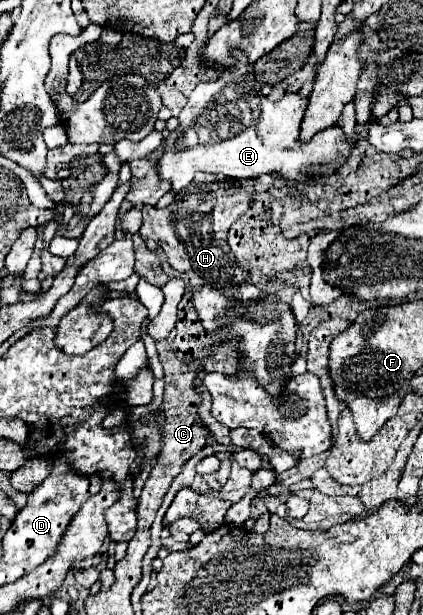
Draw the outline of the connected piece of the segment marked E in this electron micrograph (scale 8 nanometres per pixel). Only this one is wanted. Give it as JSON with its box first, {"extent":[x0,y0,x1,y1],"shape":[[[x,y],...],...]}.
{"extent":[159,48,377,192],"shape":[[[231,48],[229,54],[237,60],[237,64],[221,70],[221,74],[209,82],[197,84],[179,116],[179,130],[171,132],[165,142],[165,154],[159,160],[159,176],[169,180],[173,190],[181,192],[195,180],[199,172],[233,180],[275,174],[297,182],[307,182],[317,176],[331,176],[331,172],[337,172],[341,164],[345,164],[359,136],[367,136],[367,124],[377,120],[377,116],[373,116],[377,94],[359,92],[355,96],[357,128],[351,136],[343,134],[343,130],[335,126],[315,134],[309,142],[301,142],[299,130],[309,96],[289,94],[289,98],[279,102],[267,100],[267,96],[261,92],[265,84],[255,80],[245,52]]]}

